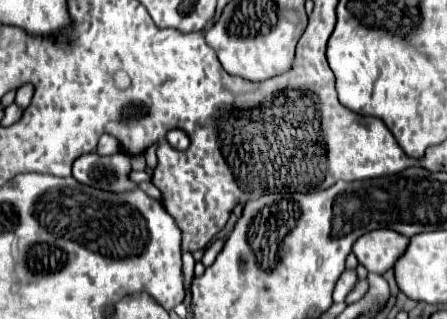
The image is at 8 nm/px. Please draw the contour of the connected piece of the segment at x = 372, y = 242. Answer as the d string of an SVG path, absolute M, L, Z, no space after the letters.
M378 229L362 235L356 243L352 253L356 255L358 263L364 265L370 273L384 273L394 267L398 255L406 251L408 239L398 235L390 229Z

